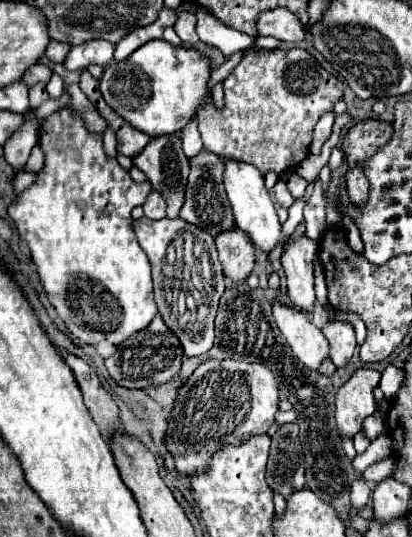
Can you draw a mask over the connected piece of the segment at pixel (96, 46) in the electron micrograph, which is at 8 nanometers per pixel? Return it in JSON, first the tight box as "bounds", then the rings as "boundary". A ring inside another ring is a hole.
{"bounds":[65,40,115,70],"boundary":[[[89,40],[85,44],[71,48],[71,52],[65,58],[65,68],[85,70],[89,64],[107,66],[113,60],[113,50],[115,50],[115,44],[107,40]]]}

